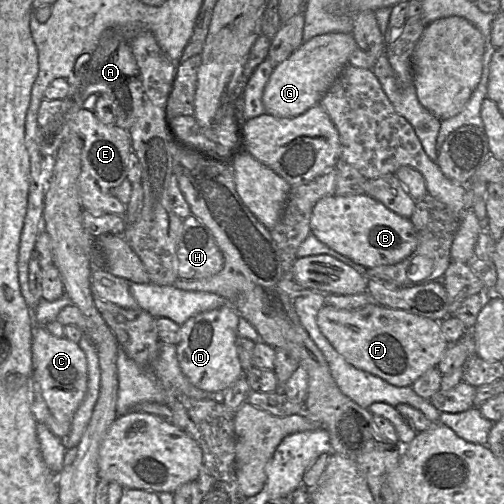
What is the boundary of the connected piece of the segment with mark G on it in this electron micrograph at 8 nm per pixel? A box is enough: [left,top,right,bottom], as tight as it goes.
[262,33,357,118]

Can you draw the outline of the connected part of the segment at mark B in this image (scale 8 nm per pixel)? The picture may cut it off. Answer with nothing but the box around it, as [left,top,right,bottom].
[311,194,417,268]

